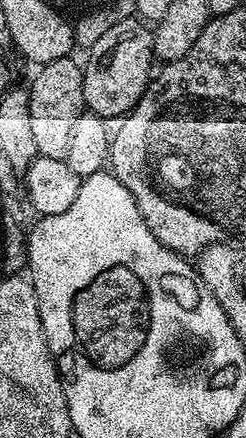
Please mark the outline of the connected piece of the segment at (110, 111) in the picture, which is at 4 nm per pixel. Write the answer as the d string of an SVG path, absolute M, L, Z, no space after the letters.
M137 17L120 20L120 24L88 47L87 54L90 55L82 66L85 109L107 120L121 119L134 109L152 81L150 65L155 65L156 59L151 27Z

